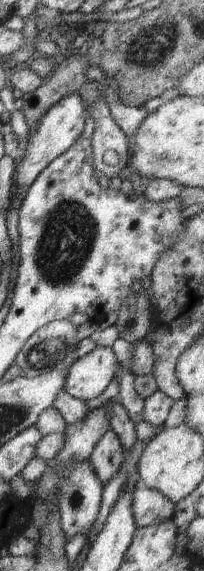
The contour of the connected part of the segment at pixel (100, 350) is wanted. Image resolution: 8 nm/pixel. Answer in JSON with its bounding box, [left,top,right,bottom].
[64,346,116,402]

